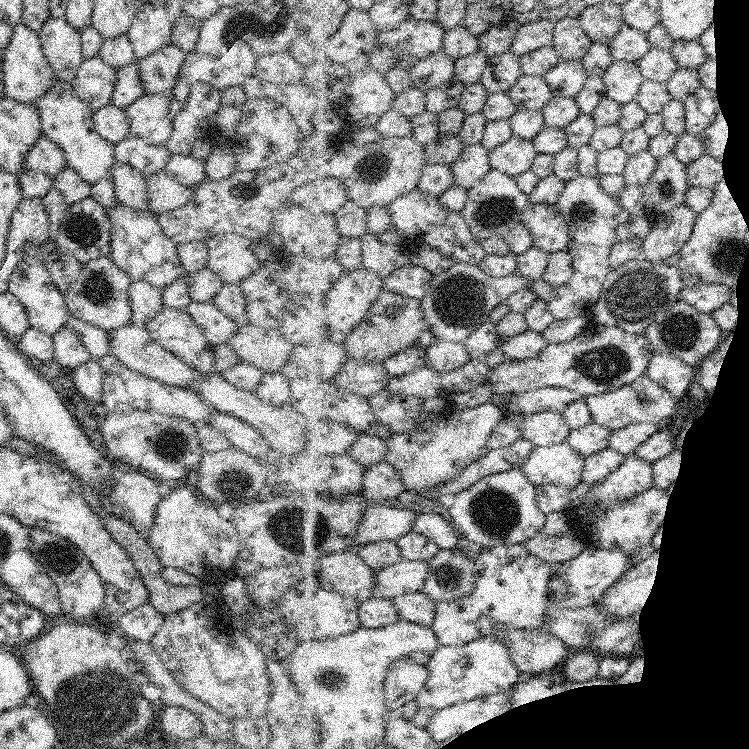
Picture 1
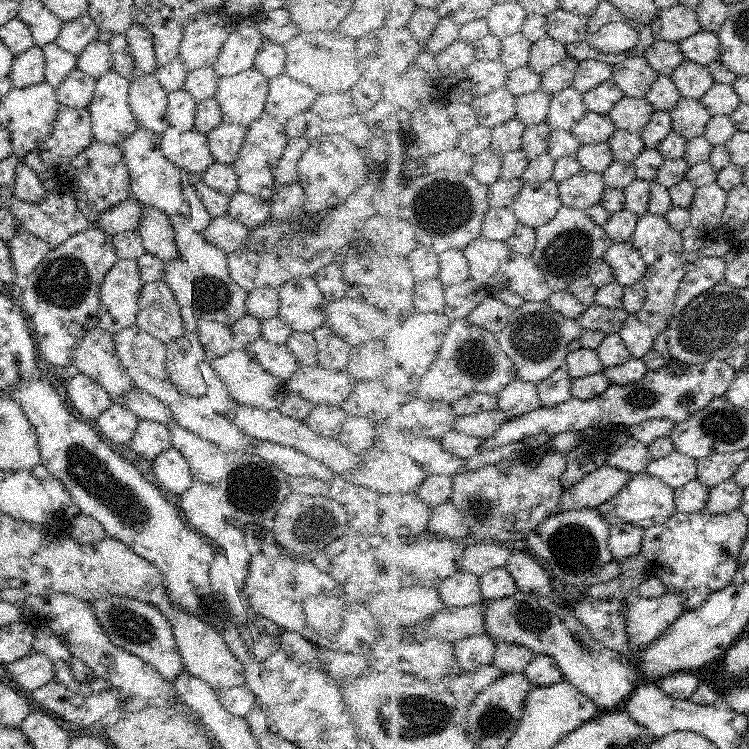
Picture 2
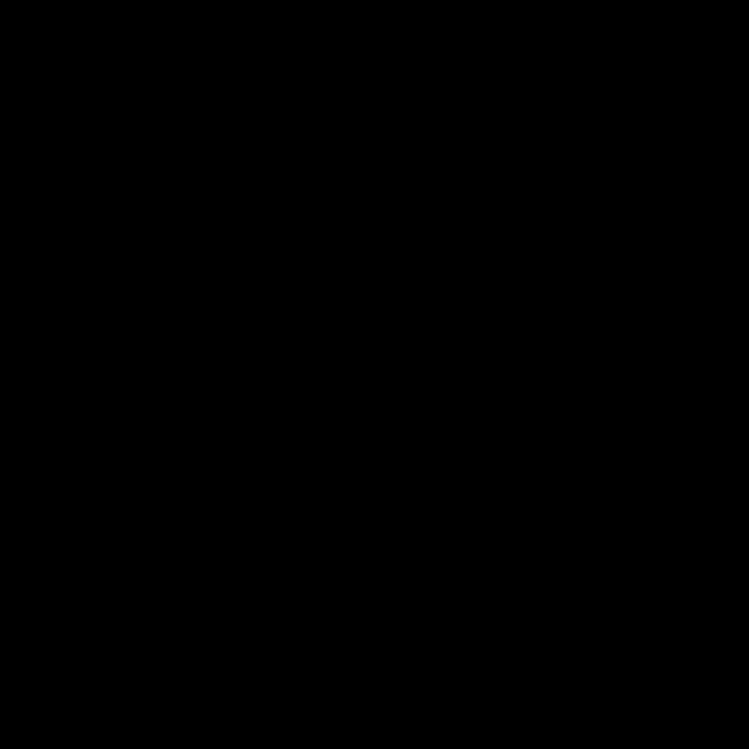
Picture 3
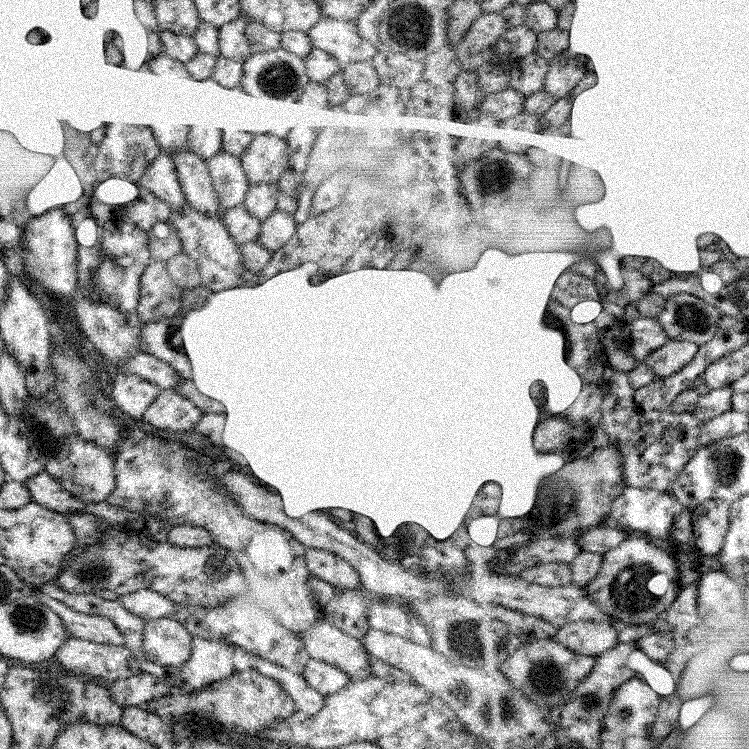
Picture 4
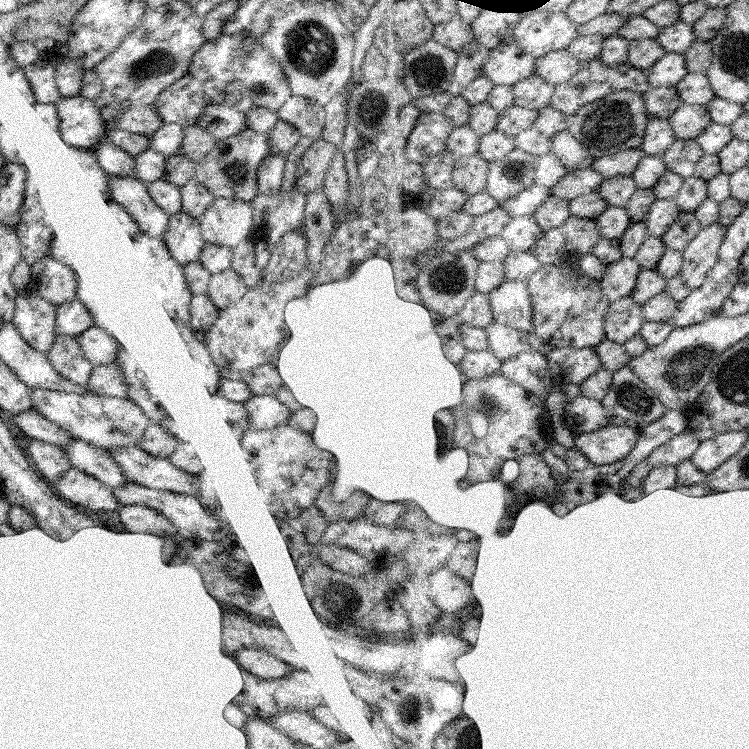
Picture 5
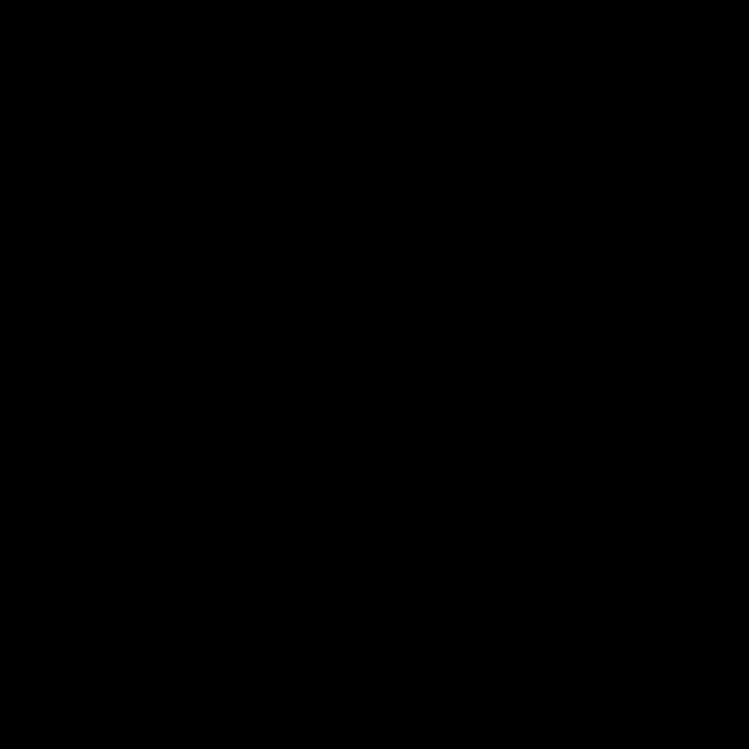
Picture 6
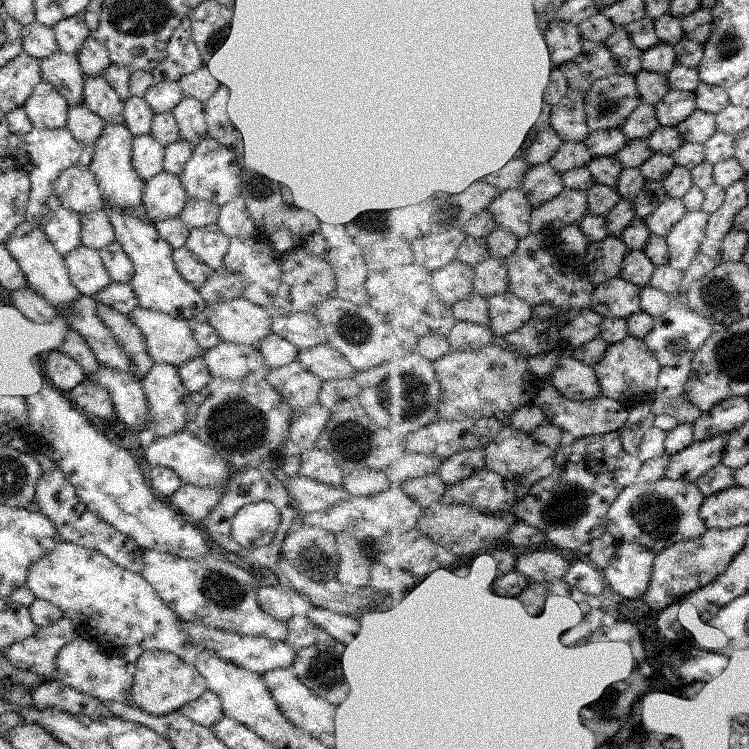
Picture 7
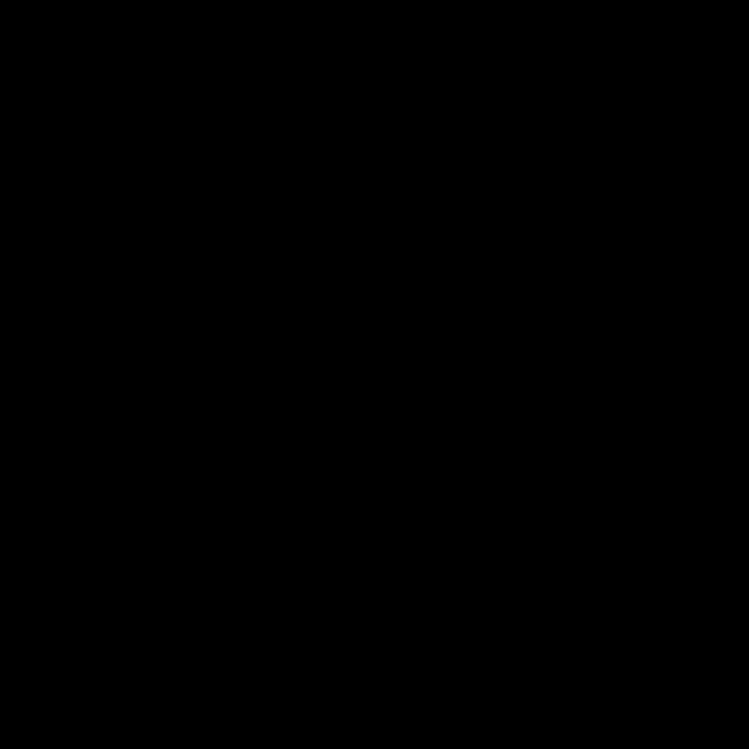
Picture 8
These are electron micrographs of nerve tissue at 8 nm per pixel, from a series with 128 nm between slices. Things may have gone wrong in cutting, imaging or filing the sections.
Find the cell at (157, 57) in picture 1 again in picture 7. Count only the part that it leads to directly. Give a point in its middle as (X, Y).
(227, 125)

